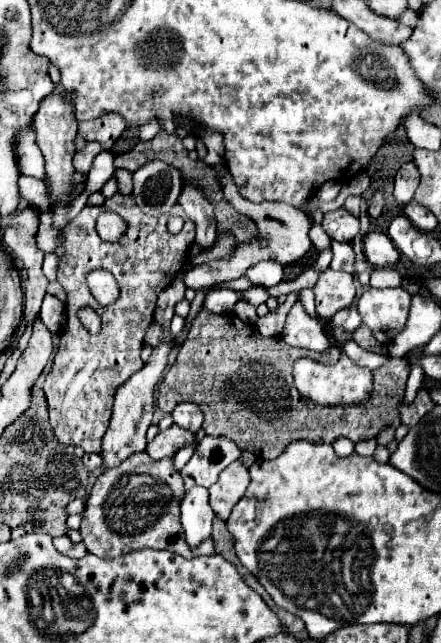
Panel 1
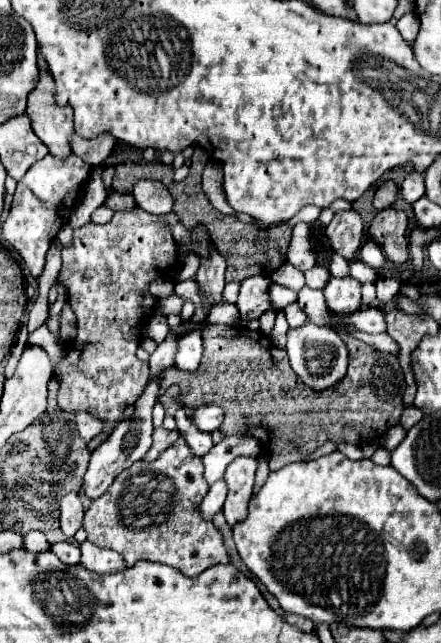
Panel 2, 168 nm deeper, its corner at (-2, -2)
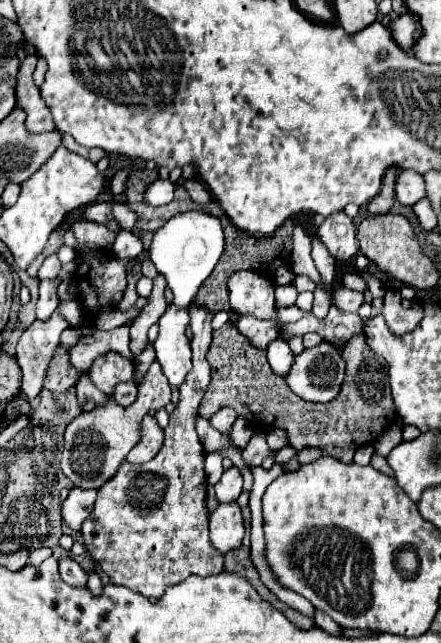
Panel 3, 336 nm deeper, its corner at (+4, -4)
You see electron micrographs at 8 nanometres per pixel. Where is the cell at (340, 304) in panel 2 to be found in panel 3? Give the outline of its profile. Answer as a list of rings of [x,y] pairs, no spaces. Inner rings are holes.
[[[338,287],[336,293],[334,293],[334,305],[340,311],[352,311],[352,313],[356,313],[362,303],[364,303],[364,295],[358,293],[358,291],[352,291],[348,287]]]

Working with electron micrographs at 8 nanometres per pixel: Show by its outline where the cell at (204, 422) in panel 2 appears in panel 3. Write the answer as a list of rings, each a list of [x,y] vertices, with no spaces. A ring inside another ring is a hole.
[[[222,407],[222,409],[210,419],[210,423],[212,423],[220,433],[230,433],[230,429],[232,429],[236,417],[238,417],[238,415],[236,415],[234,409],[230,409],[230,407]]]

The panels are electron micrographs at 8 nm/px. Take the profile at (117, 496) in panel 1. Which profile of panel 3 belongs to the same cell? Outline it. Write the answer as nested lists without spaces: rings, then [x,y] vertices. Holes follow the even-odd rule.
[[[192,307],[192,371],[180,385],[180,401],[164,429],[160,453],[144,463],[122,463],[120,471],[98,491],[92,515],[84,521],[84,547],[112,583],[128,587],[144,597],[162,597],[164,589],[190,575],[216,575],[224,567],[224,557],[212,547],[208,537],[206,511],[206,451],[196,433],[198,405],[210,385],[210,365],[206,353],[212,341],[212,315]]]

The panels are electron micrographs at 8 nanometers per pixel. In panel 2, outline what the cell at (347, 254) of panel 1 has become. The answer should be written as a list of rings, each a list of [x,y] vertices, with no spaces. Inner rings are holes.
[[[350,259],[348,261],[348,275],[358,279],[360,283],[374,283],[376,277],[378,277],[378,273],[374,269],[370,269],[368,265],[364,265],[358,259]]]

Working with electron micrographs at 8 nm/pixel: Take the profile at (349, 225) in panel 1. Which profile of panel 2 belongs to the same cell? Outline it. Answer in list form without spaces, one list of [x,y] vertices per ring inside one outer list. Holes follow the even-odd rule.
[[[338,211],[326,227],[326,237],[336,253],[352,259],[364,241],[364,223],[358,211]]]

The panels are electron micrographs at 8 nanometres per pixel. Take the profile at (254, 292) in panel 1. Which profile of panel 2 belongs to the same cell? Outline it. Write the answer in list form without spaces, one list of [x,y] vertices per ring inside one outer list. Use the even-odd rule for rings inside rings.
[[[276,283],[270,285],[268,297],[270,297],[270,305],[272,305],[274,309],[284,309],[286,305],[290,305],[290,303],[296,301],[296,293],[294,293],[292,289],[286,289],[286,287],[276,285]]]

